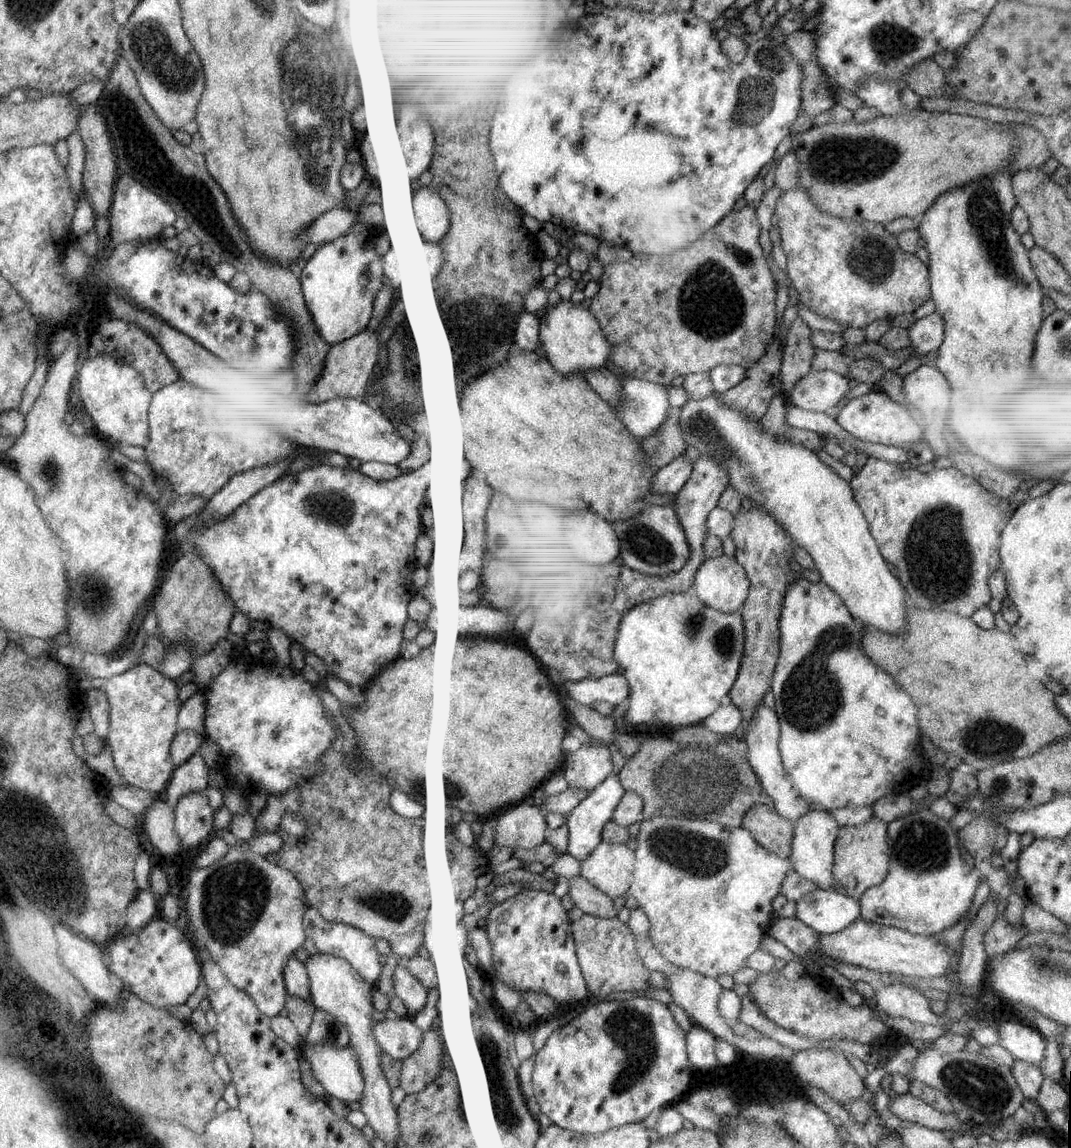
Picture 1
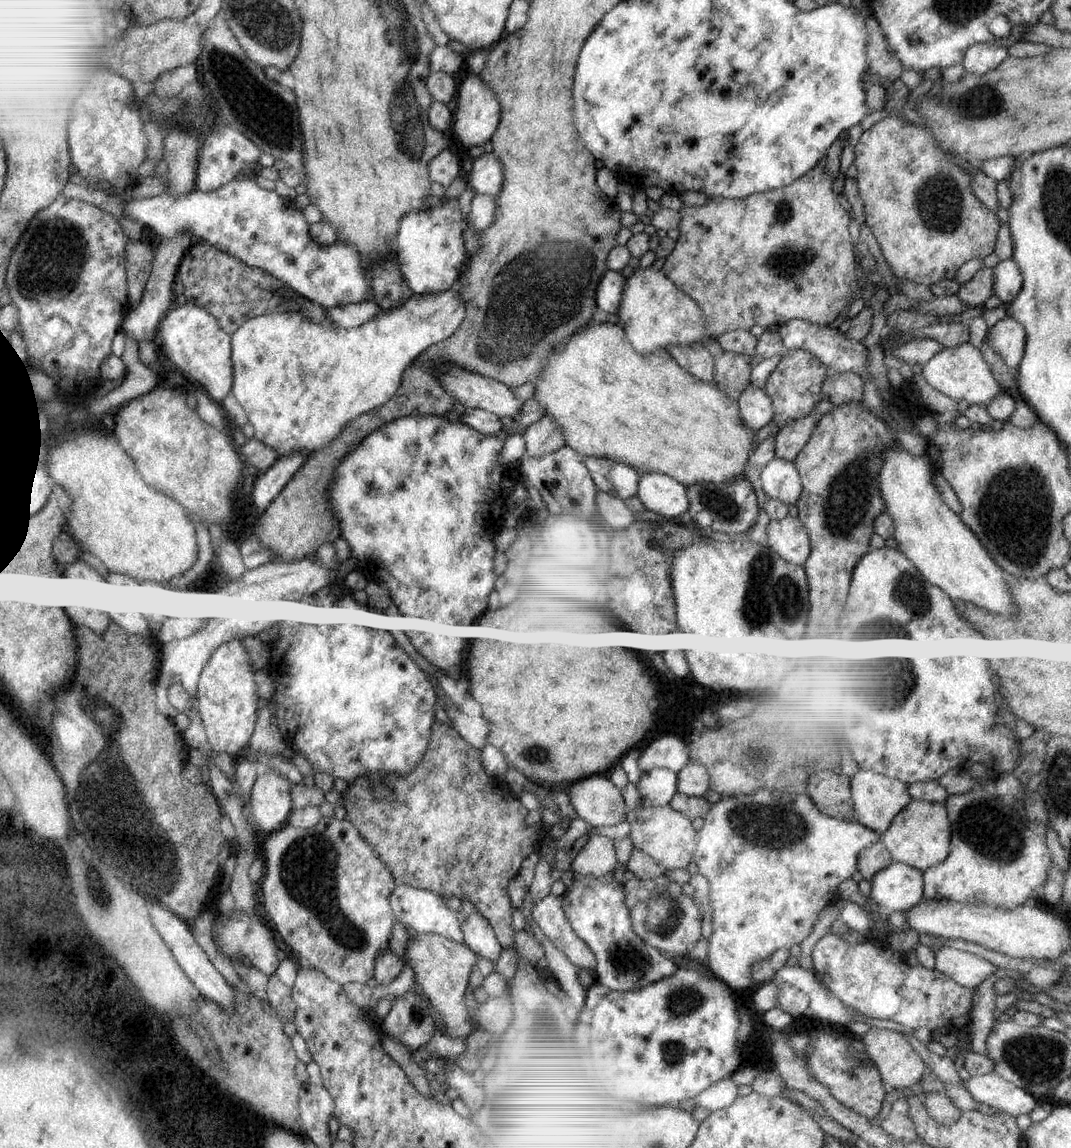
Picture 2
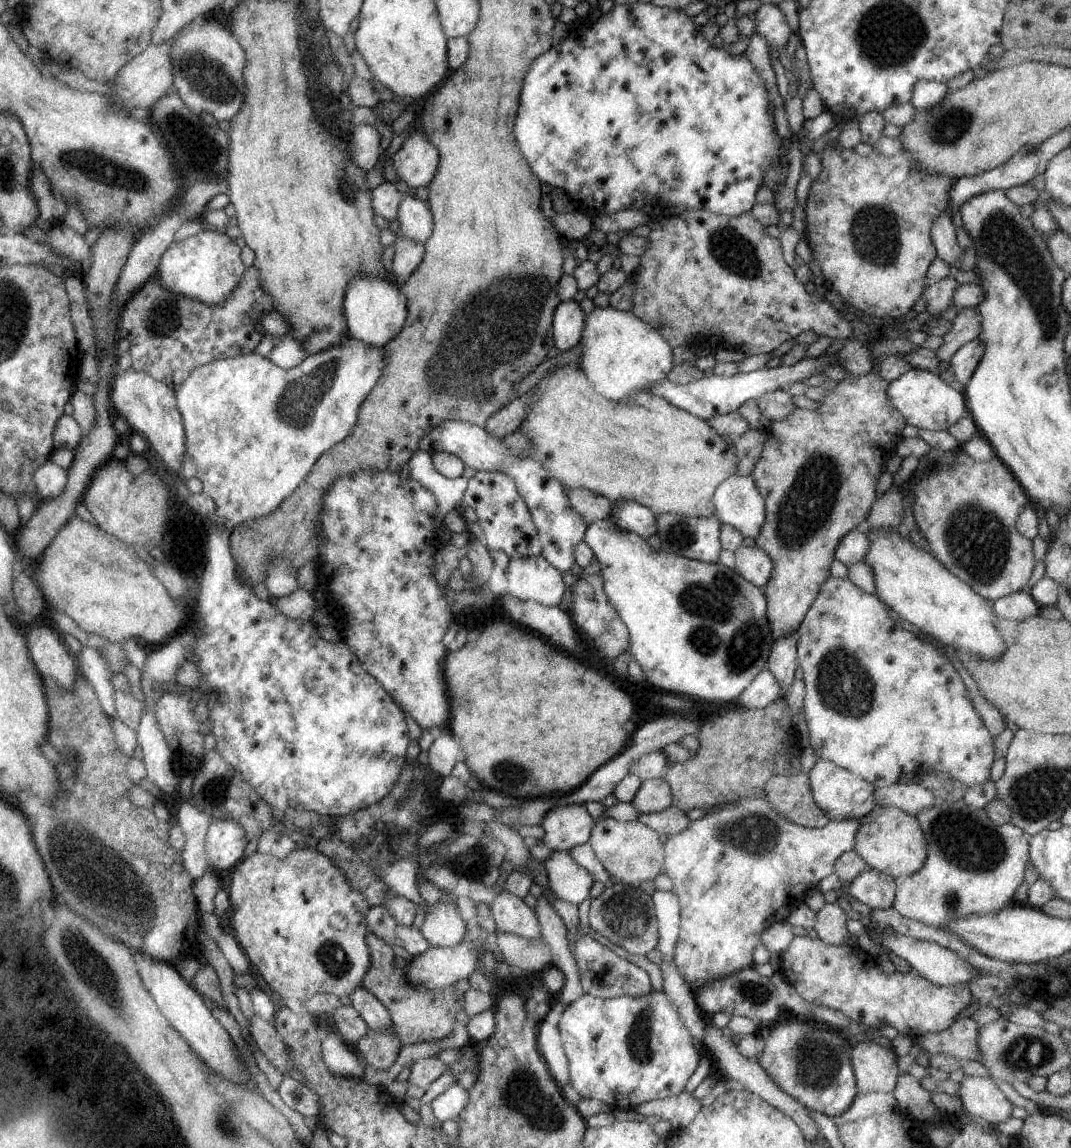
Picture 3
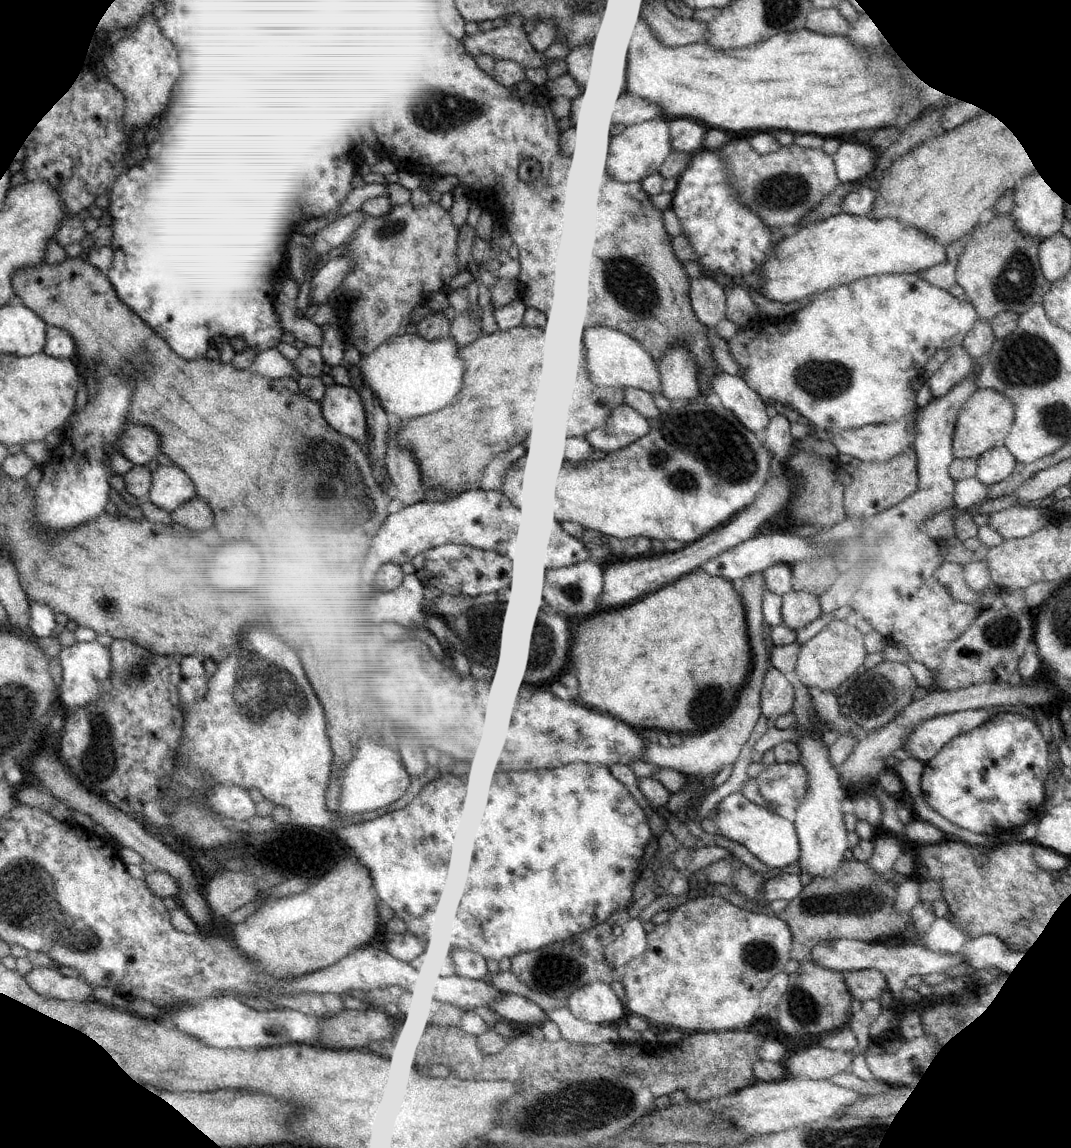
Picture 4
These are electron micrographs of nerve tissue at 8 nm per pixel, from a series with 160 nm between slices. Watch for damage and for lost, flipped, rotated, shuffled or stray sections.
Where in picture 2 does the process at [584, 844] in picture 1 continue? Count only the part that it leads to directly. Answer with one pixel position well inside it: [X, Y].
[658, 788]

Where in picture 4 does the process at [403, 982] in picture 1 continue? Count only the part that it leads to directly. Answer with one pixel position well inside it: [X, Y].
[773, 839]

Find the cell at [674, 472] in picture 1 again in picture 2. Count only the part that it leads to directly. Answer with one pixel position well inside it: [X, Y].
[755, 408]

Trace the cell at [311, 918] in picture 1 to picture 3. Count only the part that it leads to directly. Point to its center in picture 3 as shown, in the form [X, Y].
[380, 922]

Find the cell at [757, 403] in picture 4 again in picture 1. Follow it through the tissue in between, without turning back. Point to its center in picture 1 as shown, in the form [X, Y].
[763, 736]

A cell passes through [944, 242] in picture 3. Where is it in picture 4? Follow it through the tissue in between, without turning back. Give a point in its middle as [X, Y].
[510, 42]

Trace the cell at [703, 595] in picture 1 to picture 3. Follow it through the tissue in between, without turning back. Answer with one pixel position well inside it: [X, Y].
[755, 566]

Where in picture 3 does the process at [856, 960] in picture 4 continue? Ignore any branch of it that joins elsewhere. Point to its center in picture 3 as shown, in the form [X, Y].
[377, 1015]

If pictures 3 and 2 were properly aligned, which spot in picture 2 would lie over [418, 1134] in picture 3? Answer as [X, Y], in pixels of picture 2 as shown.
[438, 1127]

